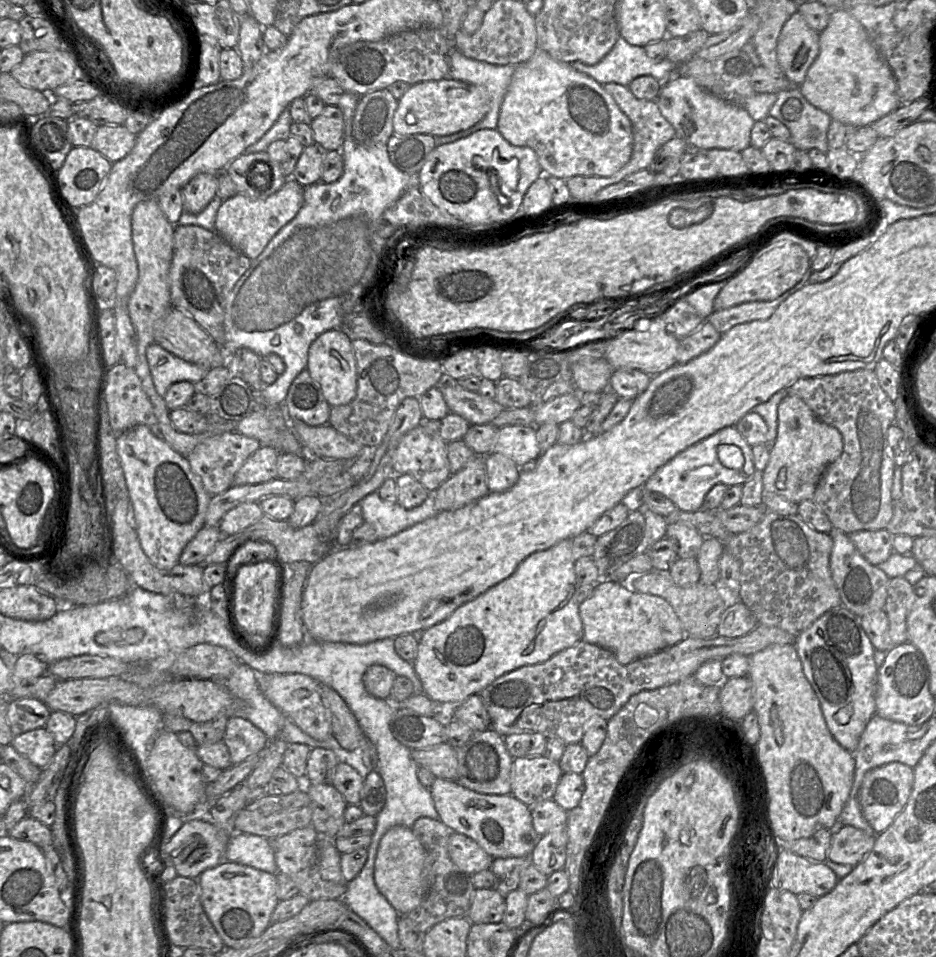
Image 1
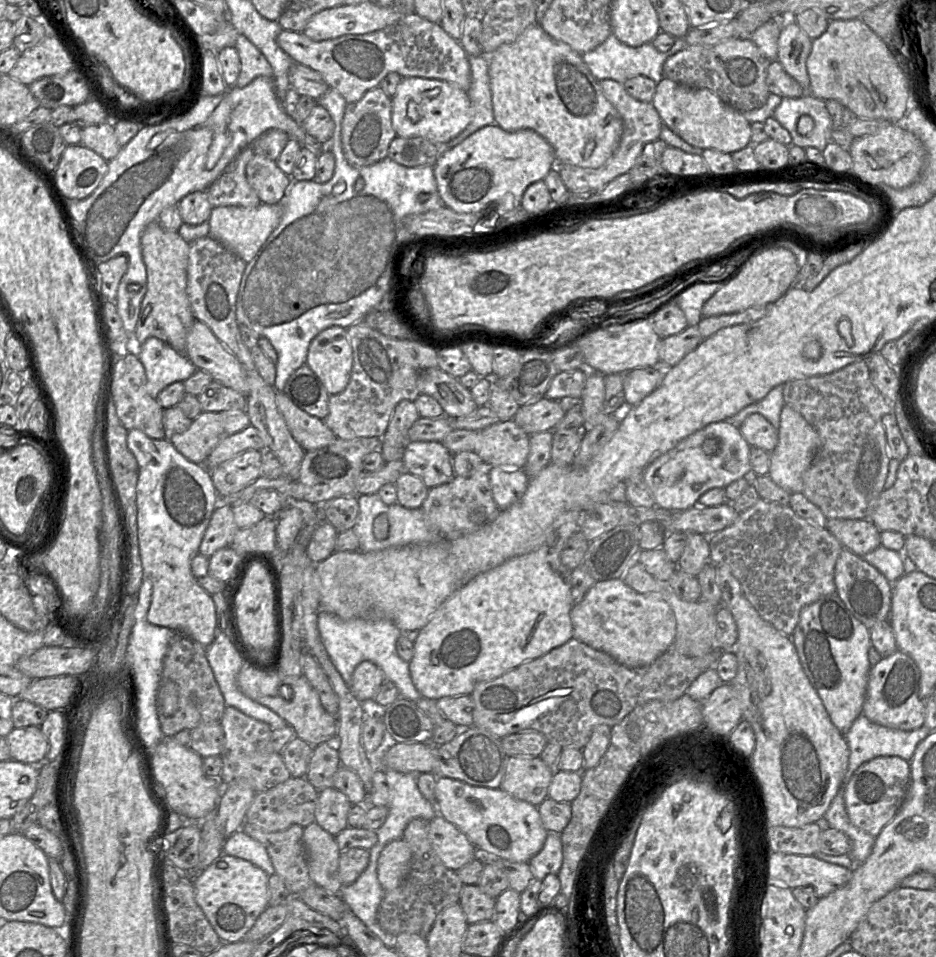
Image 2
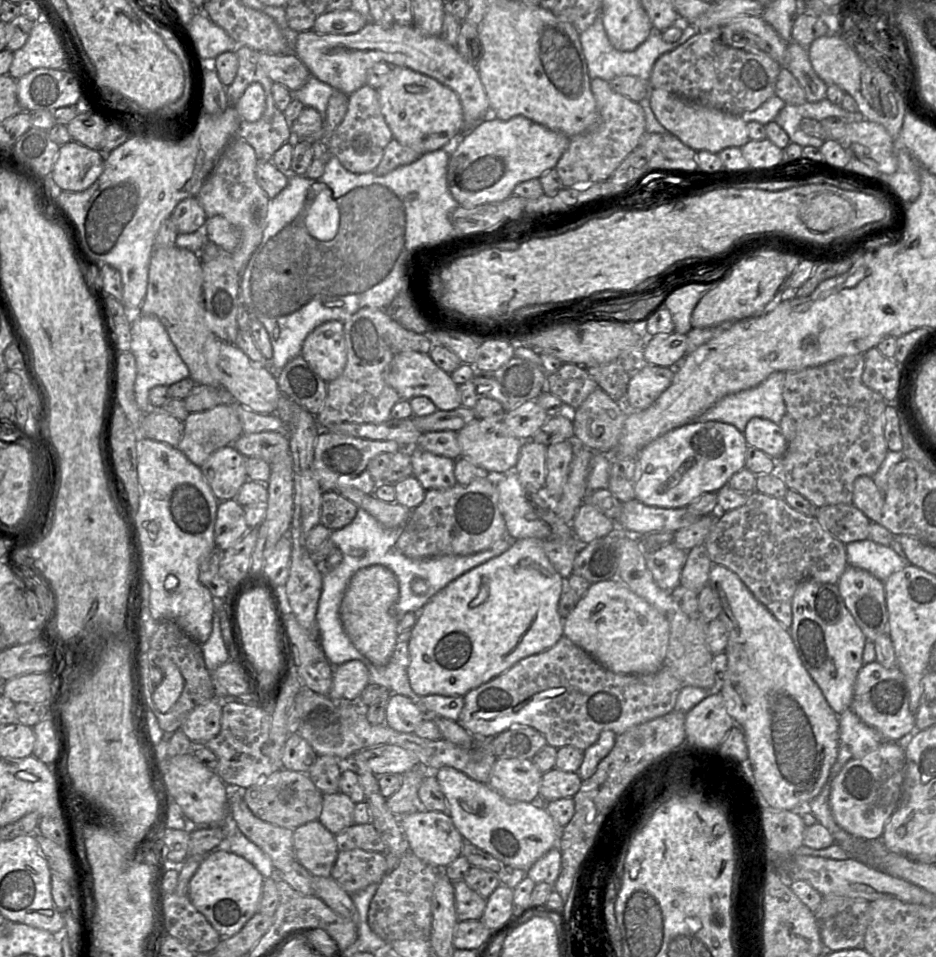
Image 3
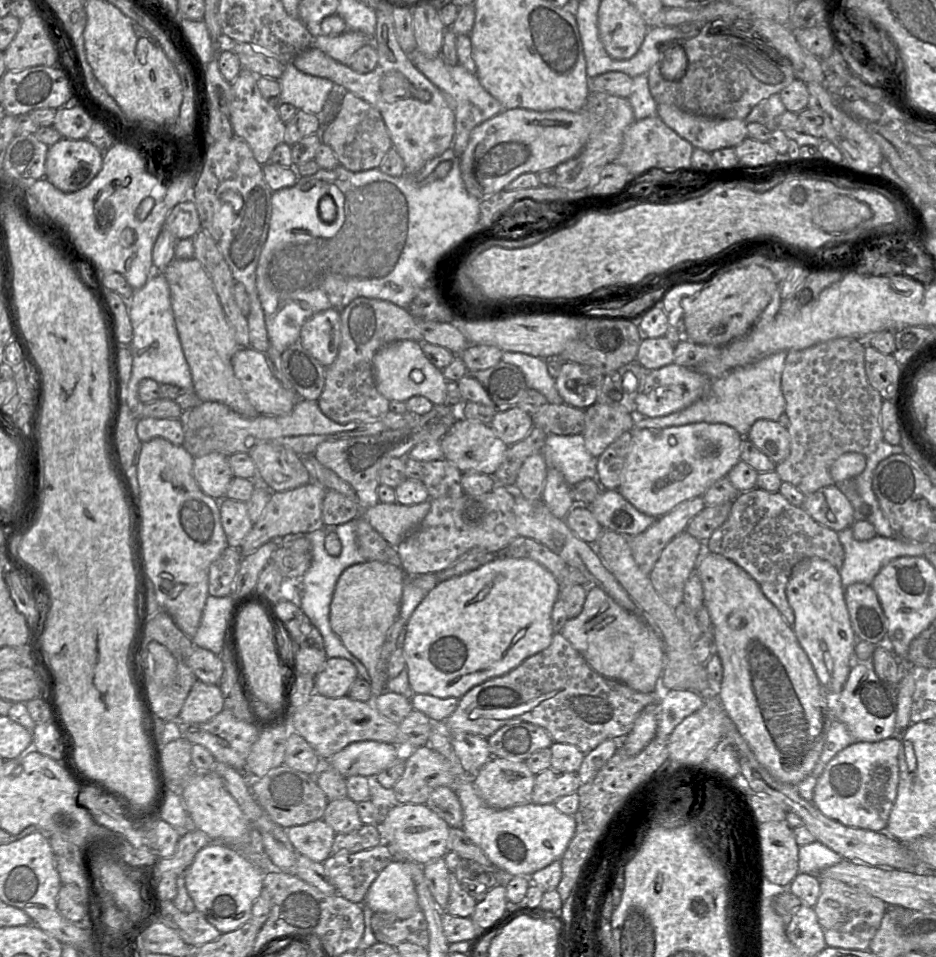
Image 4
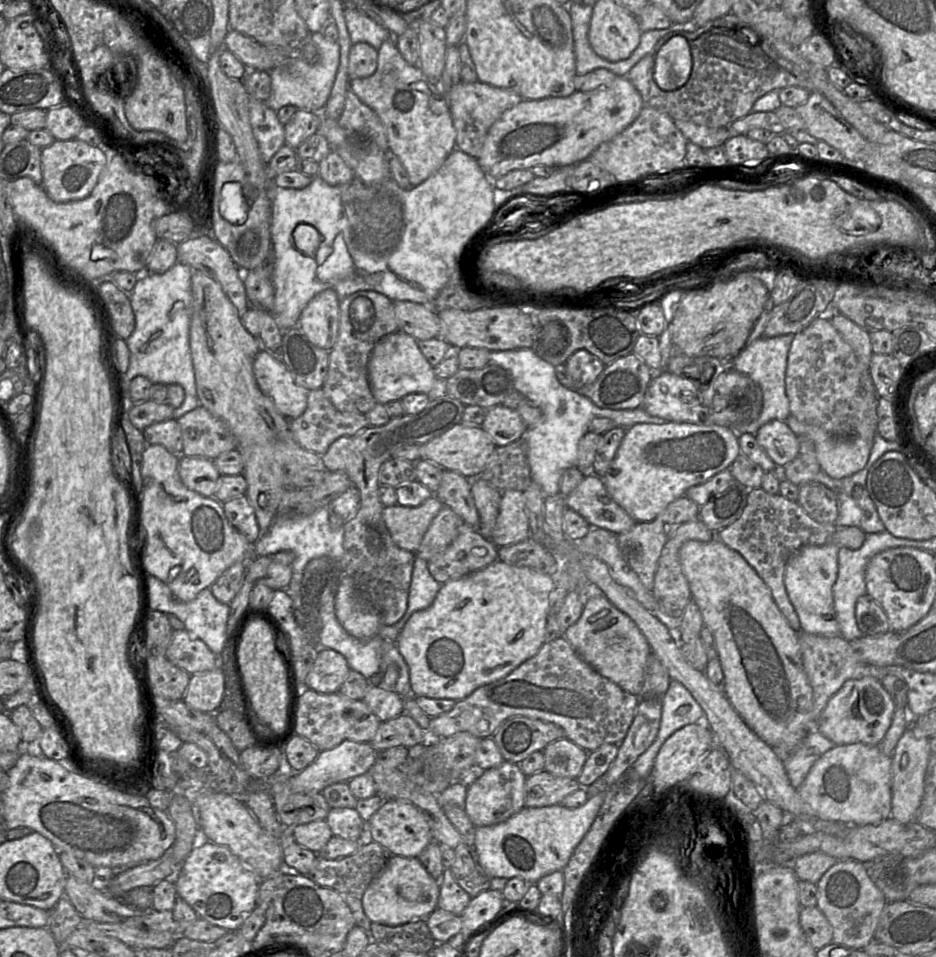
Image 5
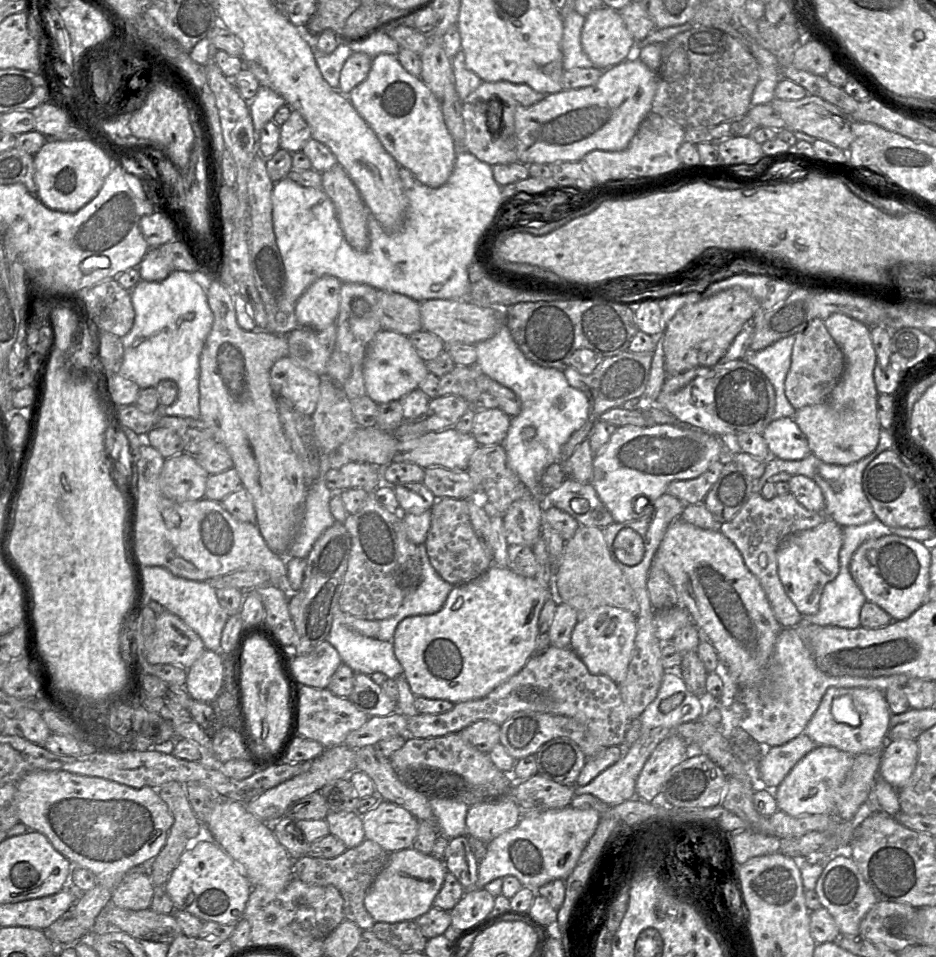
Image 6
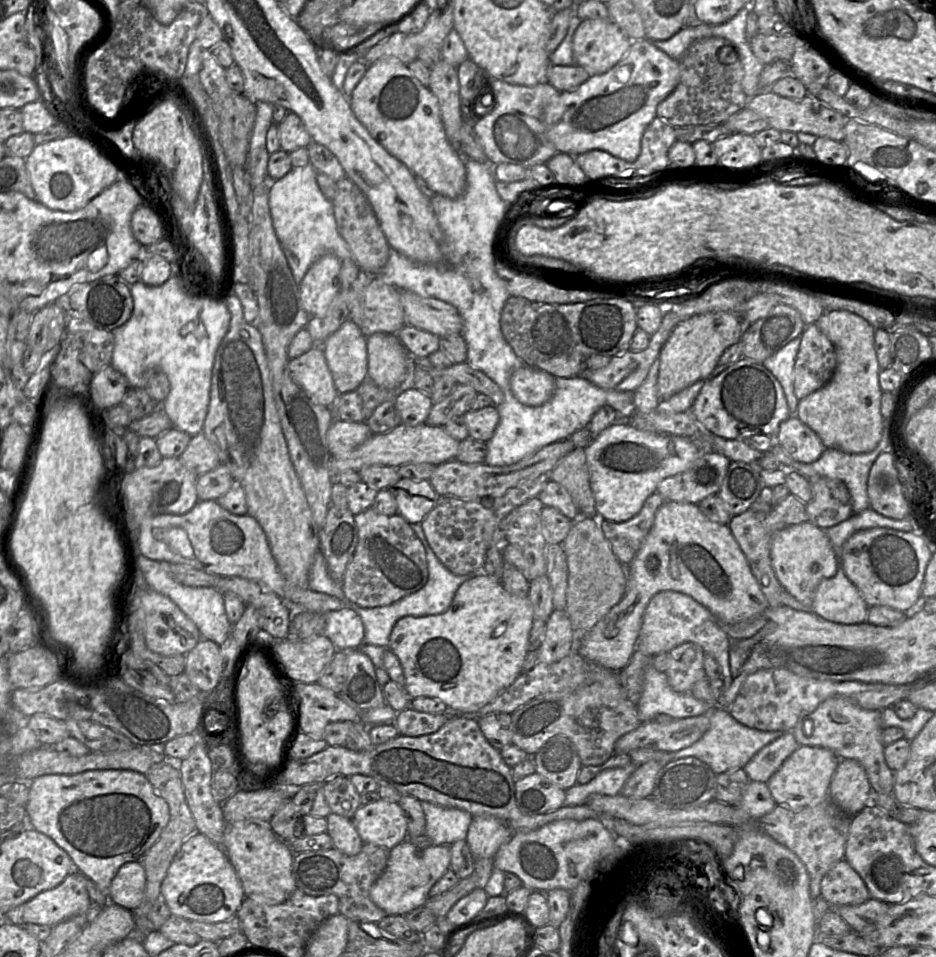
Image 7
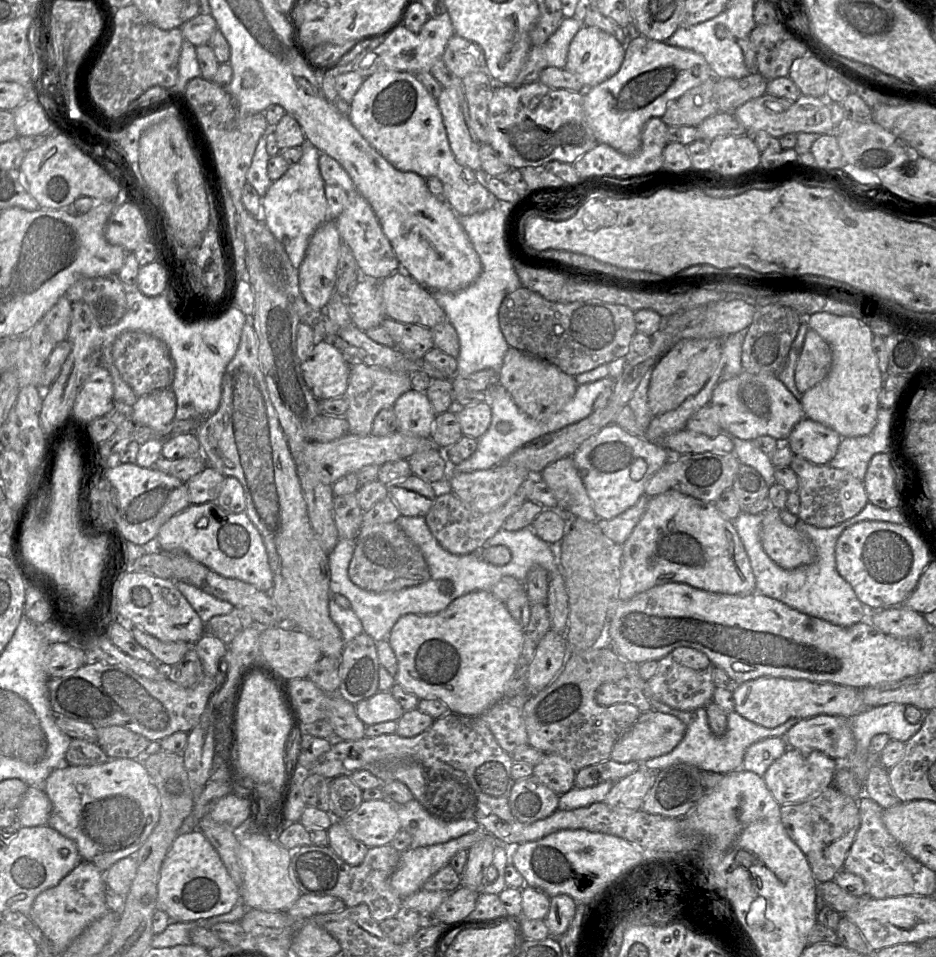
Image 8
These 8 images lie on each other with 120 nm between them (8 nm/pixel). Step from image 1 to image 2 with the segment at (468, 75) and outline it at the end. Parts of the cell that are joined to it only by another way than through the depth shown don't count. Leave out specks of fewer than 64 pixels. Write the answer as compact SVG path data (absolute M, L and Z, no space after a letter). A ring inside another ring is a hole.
M484 53L481 56L468 56L471 81L467 92L473 106L473 119L457 137L449 142L437 144L439 156L463 142L480 128L495 123L486 56Z

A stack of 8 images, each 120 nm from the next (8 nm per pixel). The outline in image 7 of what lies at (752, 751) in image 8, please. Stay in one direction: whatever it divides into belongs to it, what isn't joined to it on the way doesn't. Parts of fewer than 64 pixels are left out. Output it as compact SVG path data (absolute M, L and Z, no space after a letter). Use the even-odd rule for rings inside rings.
M785 732L781 737L760 749L743 769L750 780L767 783L799 746L793 733Z

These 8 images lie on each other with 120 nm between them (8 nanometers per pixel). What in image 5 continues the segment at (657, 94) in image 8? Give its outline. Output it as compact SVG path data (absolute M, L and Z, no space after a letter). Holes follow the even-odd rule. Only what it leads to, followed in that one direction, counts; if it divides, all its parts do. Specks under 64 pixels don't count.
M616 76L606 87L582 92L575 91L567 97L547 97L538 100L522 100L506 110L490 127L477 161L491 180L512 170L530 169L536 165L563 167L586 160L603 142L609 141L626 129L639 115L644 101L625 76Z

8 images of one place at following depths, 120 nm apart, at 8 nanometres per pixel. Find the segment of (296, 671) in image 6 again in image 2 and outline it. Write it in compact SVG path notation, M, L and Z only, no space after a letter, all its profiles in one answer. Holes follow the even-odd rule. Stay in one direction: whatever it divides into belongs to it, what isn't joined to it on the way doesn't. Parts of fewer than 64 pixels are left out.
M371 661L359 663L350 681L350 691L361 702L372 702L382 683L386 681L384 672Z

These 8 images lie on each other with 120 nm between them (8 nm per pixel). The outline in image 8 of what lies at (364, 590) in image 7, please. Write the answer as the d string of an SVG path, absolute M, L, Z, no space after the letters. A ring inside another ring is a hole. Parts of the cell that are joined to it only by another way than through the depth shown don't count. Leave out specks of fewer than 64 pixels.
M396 522L361 526L348 575L355 585L375 593L417 586L427 582L431 576L422 551Z

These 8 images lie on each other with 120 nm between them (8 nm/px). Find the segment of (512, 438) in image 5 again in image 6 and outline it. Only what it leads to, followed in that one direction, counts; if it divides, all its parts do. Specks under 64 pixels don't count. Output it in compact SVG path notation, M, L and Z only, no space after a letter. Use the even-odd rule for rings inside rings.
M500 408L476 411L471 434L479 445L500 444L510 427L511 417Z

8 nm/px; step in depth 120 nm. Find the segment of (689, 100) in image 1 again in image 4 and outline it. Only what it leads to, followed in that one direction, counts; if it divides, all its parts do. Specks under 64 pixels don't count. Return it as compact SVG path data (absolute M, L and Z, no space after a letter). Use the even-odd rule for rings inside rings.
M657 104L656 114L694 148L708 153L735 148L748 137L745 120L710 118L668 104Z

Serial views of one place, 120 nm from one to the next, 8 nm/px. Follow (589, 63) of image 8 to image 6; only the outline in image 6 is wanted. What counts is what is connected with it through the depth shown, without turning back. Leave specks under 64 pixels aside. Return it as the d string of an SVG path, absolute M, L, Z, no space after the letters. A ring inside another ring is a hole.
M603 6L585 17L581 46L594 67L604 71L631 58L636 41L619 12Z

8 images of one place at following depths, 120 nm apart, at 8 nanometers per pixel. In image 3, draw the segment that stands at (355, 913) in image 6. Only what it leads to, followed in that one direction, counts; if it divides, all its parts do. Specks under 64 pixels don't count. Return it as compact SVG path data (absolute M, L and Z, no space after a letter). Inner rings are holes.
M356 848L338 852L331 877L353 895L370 884L380 883L387 873L385 853Z

